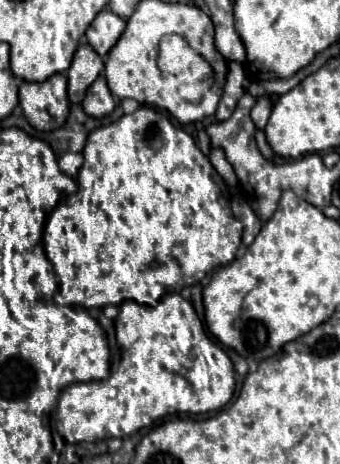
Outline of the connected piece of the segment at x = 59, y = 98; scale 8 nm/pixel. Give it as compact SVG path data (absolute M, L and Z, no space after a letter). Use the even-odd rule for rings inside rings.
M53 74L45 82L21 82L19 104L29 124L37 130L61 128L69 114L67 78Z

